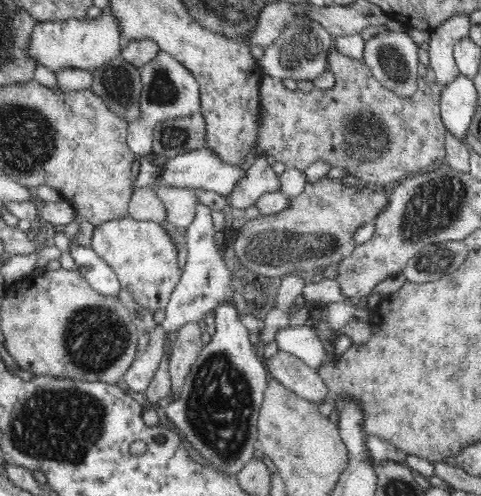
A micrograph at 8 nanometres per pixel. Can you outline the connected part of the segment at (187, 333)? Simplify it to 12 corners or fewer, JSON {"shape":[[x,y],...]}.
{"shape":[[199,322],[176,331],[169,357],[176,400],[204,346]]}

